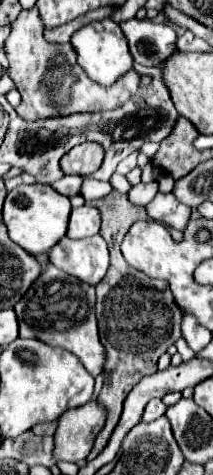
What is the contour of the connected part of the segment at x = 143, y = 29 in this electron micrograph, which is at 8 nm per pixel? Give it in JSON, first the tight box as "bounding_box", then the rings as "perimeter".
{"bounding_box":[121,19,177,67],"perimeter":[[[129,19],[121,23],[129,41],[135,63],[143,67],[163,67],[163,63],[177,51],[175,29],[149,19]]]}

